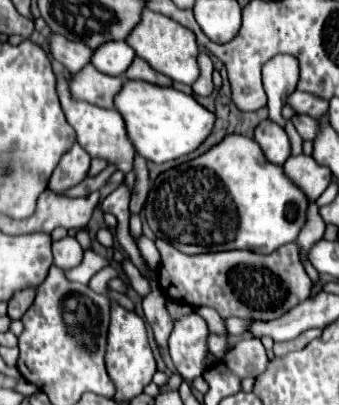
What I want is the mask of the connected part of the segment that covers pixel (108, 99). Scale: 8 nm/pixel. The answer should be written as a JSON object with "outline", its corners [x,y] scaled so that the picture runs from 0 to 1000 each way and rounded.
{"outline":[[[254,163],[236,183],[212,188],[206,222],[230,247],[254,247],[295,267],[336,272],[336,242],[360,222],[366,198],[354,188],[319,188],[289,178],[277,163]]]}

